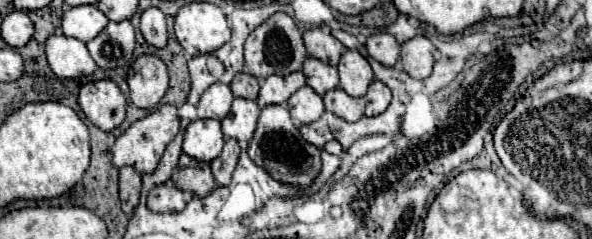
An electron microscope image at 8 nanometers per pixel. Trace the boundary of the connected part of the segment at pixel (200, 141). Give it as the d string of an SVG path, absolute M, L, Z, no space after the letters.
M199 119L189 123L185 131L183 151L199 159L203 163L211 163L223 149L223 133L221 133L221 121L217 119Z

